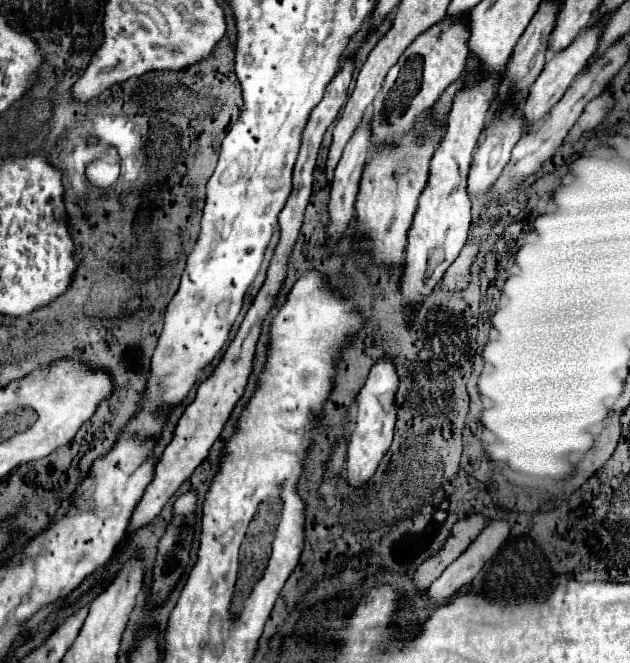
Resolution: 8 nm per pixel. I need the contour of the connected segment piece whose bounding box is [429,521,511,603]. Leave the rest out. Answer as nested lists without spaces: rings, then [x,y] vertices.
[[[491,521],[483,533],[475,539],[469,549],[455,559],[439,579],[435,579],[429,587],[429,595],[433,603],[445,603],[457,589],[467,585],[481,569],[483,565],[497,553],[503,539],[509,533],[509,523],[503,521]]]

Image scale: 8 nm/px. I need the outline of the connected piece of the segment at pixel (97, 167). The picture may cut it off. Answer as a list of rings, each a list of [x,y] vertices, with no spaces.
[[[111,149],[107,151],[105,159],[97,159],[93,163],[89,163],[89,169],[87,169],[87,179],[95,185],[95,187],[109,187],[117,175],[119,175],[119,157],[117,157],[117,151]]]

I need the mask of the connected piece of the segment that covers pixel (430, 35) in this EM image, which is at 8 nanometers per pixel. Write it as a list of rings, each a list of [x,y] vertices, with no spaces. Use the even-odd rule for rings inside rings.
[[[469,13],[451,19],[445,17],[443,21],[435,23],[427,31],[423,31],[411,47],[399,57],[399,61],[389,69],[381,91],[377,93],[375,101],[371,103],[367,115],[371,115],[371,133],[373,133],[373,147],[381,143],[381,139],[401,139],[417,115],[435,105],[441,93],[455,83],[463,69],[469,55]]]

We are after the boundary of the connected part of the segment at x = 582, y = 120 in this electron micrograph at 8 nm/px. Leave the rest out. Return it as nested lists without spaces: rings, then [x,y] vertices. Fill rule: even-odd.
[[[601,93],[599,97],[595,97],[593,101],[589,101],[587,107],[585,107],[585,111],[583,111],[583,115],[577,119],[575,127],[573,127],[573,129],[569,131],[569,135],[565,137],[565,143],[571,143],[571,141],[579,139],[579,135],[581,135],[583,131],[593,129],[593,127],[607,115],[607,111],[611,109],[611,105],[613,105],[613,99],[611,99],[609,93]]]

